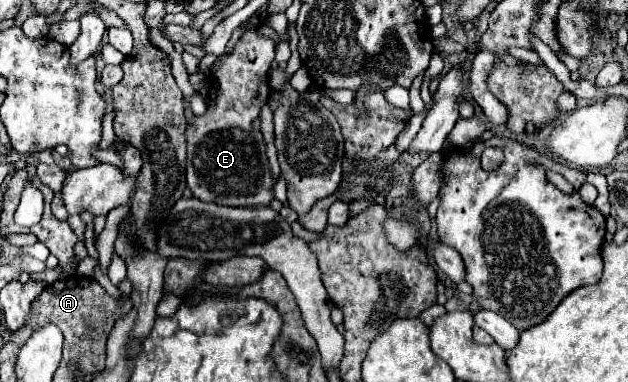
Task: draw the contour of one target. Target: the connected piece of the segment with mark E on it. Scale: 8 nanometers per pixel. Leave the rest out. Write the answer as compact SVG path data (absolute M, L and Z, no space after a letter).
M246 25L234 49L228 55L216 59L216 63L212 65L212 79L218 89L216 101L210 101L208 111L202 117L194 117L186 131L186 147L188 147L186 183L196 199L226 205L226 207L268 207L272 203L276 179L272 175L266 157L264 135L252 127L252 121L260 115L260 109L270 99L268 71L274 61L274 51L276 51L274 39L260 35L258 25Z

